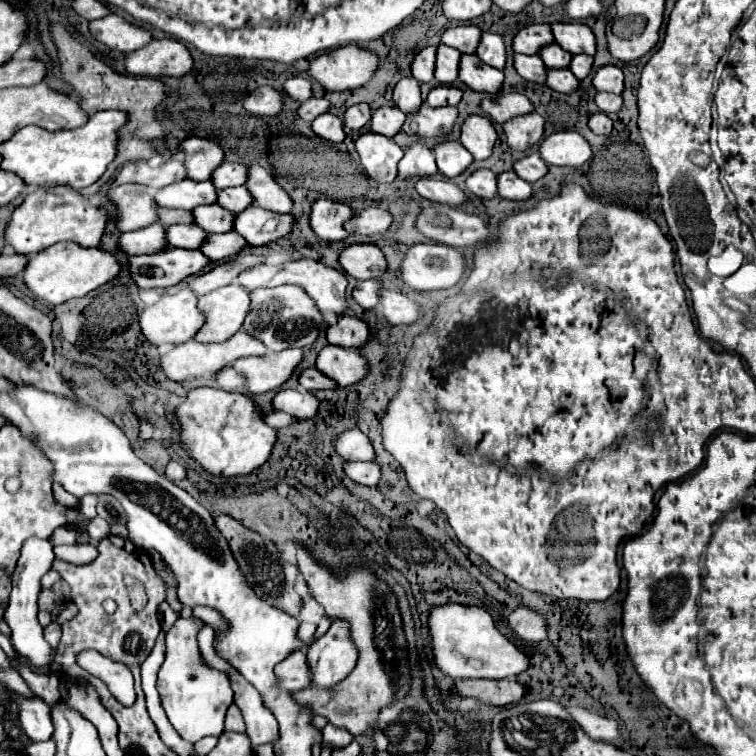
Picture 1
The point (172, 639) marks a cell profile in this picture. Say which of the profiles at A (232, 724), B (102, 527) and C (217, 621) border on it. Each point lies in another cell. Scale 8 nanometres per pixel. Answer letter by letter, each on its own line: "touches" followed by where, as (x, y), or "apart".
A: touches (225, 716)
B: apart
C: touches (199, 619)

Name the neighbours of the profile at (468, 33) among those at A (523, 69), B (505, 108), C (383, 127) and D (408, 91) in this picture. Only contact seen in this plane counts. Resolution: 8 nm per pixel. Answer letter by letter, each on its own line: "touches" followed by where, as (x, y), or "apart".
A: apart
B: apart
C: apart
D: apart

